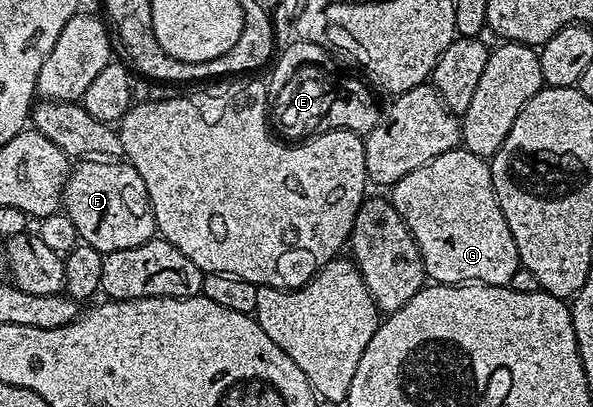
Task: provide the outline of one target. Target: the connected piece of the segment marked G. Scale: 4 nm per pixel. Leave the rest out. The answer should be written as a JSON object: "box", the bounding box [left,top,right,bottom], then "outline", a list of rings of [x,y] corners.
{"box":[389,149,520,287],"outline":[[[466,149],[441,153],[393,185],[389,198],[407,222],[423,258],[428,280],[436,284],[505,287],[520,267],[517,245],[493,189],[491,165]]]}

